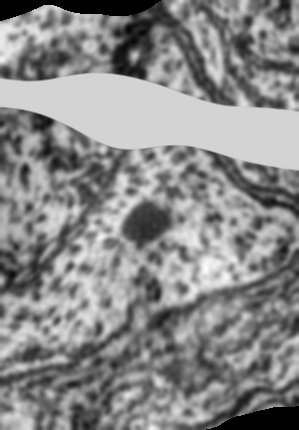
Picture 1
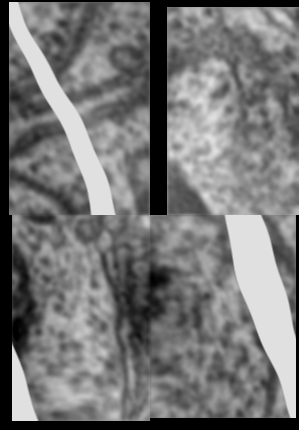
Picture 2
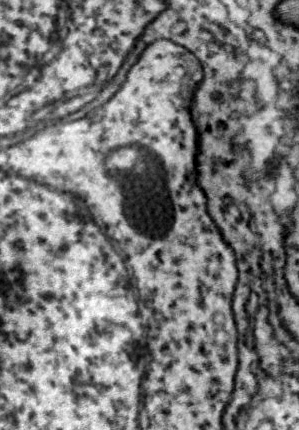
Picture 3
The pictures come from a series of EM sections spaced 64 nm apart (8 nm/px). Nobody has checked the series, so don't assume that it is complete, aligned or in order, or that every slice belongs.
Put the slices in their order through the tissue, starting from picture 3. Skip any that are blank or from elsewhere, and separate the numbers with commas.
3, 2, 1

